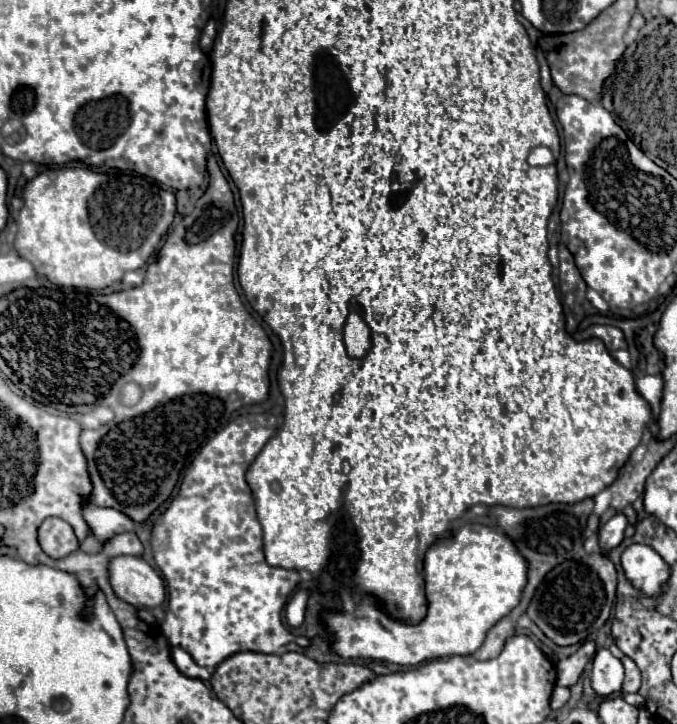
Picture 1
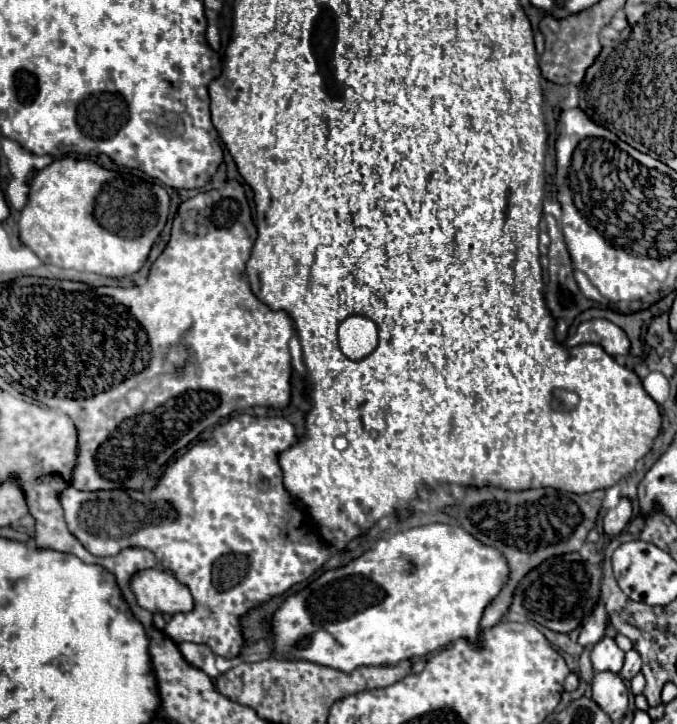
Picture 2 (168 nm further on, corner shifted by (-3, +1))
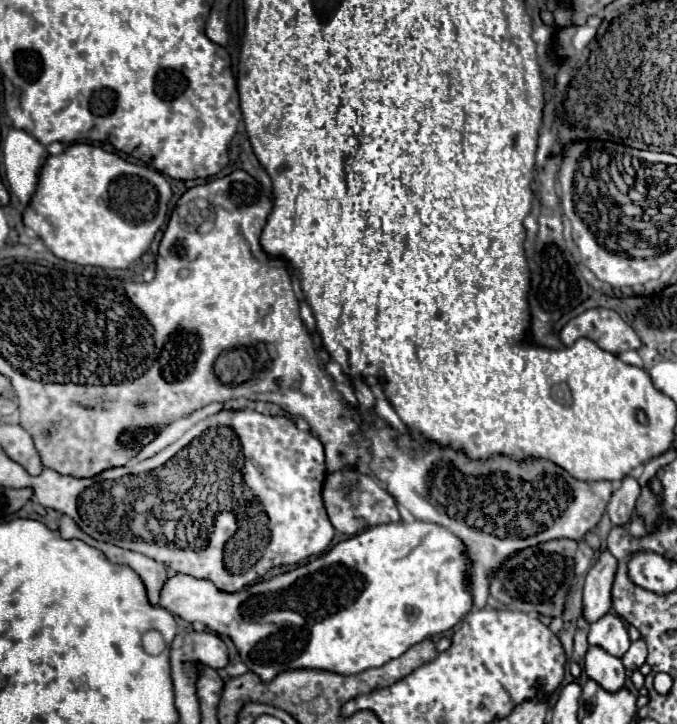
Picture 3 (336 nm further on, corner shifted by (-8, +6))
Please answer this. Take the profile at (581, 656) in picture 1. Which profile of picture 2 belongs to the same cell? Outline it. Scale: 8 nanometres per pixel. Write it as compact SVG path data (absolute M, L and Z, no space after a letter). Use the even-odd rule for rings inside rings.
M599 601L599 605L591 611L591 617L583 623L583 629L579 633L579 643L583 647L591 647L605 635L605 625L607 625L607 611L605 605Z

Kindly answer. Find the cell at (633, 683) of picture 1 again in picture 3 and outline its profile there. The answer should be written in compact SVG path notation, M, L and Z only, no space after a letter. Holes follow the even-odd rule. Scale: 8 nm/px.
M636 640L636 642L632 642L630 650L622 656L622 664L624 664L626 670L634 672L634 670L638 670L644 662L646 662L646 644L644 644L644 640Z

